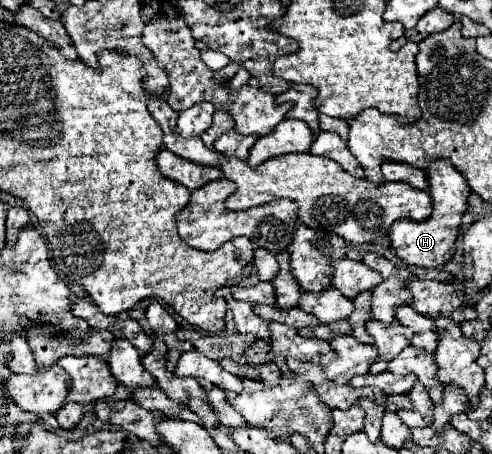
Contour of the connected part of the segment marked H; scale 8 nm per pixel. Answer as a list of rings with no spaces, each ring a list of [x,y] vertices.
[[[433,160],[429,168],[425,170],[427,182],[429,182],[429,196],[433,202],[433,212],[427,220],[423,222],[413,222],[413,220],[395,220],[389,228],[389,240],[395,250],[395,254],[405,262],[413,266],[423,266],[423,268],[437,268],[443,266],[455,250],[455,240],[459,234],[459,224],[461,216],[467,208],[467,196],[471,192],[467,180],[453,168],[449,160]]]

